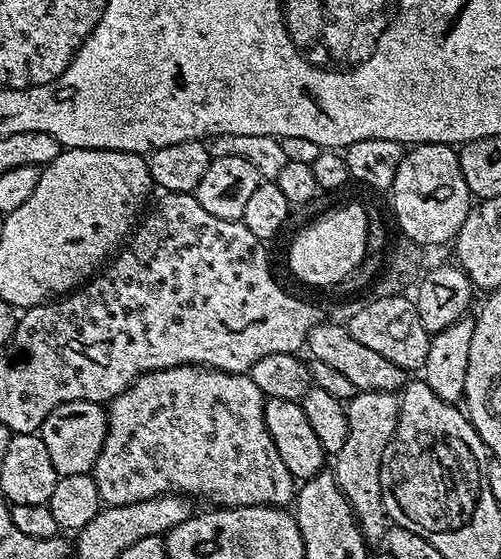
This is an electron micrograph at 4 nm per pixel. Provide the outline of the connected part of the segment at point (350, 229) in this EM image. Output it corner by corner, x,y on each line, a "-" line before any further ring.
345,204
315,217
306,228
298,230
297,237
289,244
290,270
303,283
317,288
337,285
366,255
367,224
367,208
361,204

